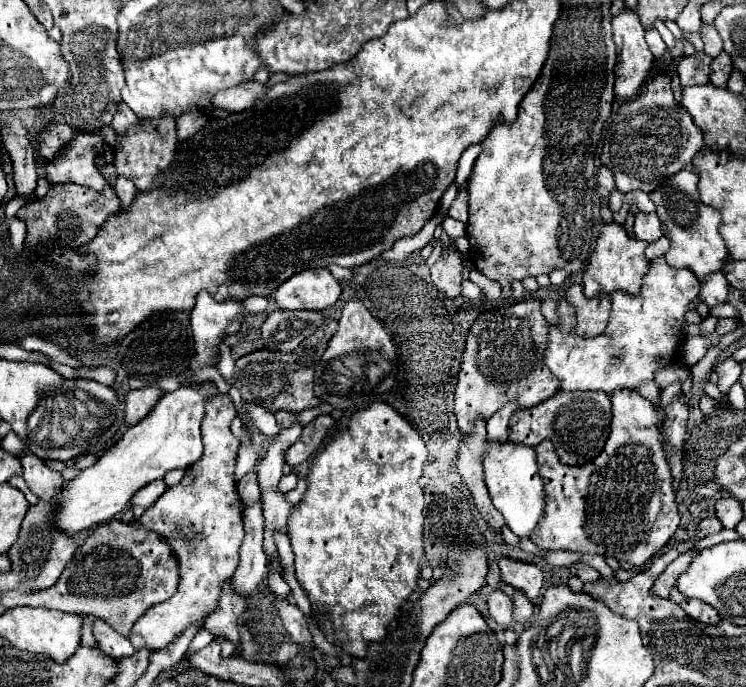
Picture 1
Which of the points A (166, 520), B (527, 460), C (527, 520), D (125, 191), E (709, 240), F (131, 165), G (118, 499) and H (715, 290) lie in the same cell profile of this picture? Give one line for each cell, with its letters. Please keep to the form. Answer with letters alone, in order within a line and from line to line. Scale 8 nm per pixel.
A
B C
D
E
F
G
H

